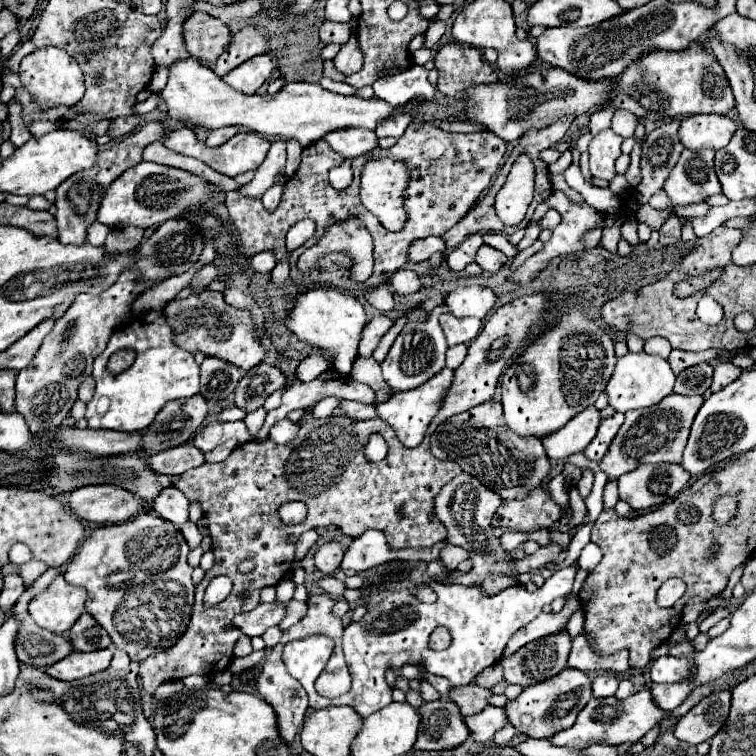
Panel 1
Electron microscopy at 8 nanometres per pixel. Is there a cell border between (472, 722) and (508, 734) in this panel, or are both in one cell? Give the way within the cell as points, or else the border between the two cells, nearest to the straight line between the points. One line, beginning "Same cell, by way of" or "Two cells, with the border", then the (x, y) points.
Two cells, with the border (492, 742), (493, 737), (505, 725), (507, 725), (507, 721)

